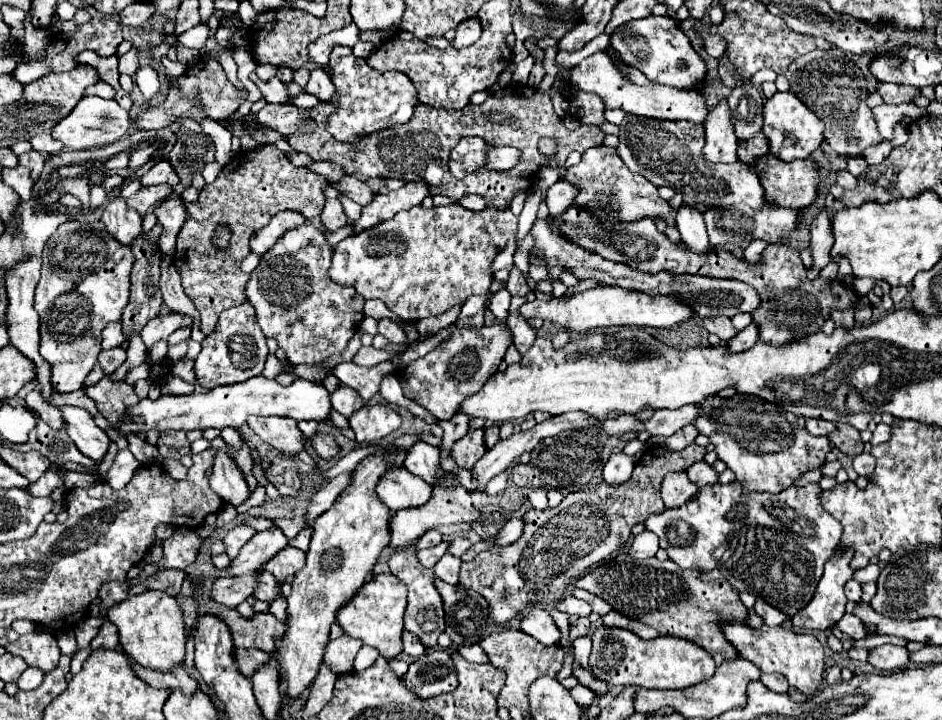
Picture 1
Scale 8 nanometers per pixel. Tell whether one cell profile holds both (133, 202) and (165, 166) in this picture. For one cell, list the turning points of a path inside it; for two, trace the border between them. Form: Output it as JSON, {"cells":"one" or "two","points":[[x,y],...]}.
{"cells":"two","points":[[142,187],[162,184],[173,186]]}

